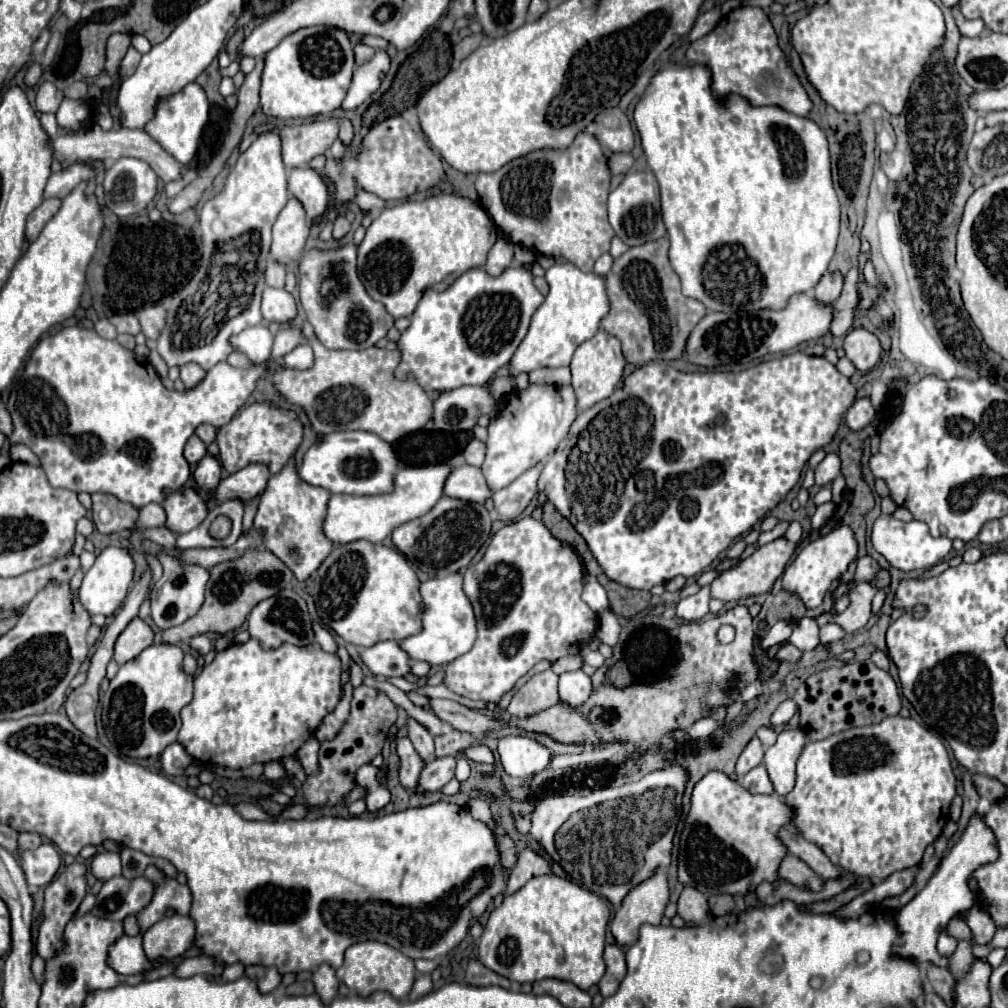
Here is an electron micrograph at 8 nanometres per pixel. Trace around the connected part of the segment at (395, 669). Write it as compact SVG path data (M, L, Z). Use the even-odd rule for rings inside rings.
M379 642L371 648L363 648L361 660L375 676L383 678L407 676L411 672L411 658L399 648L399 642Z

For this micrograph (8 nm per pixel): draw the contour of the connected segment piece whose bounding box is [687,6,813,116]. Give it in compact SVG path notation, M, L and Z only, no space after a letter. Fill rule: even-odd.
M739 6L723 16L709 34L691 42L687 50L687 62L707 64L713 70L713 90L719 96L741 94L753 106L773 104L797 116L807 116L813 108L809 94L801 86L797 74L779 48L777 34L767 14L757 6Z

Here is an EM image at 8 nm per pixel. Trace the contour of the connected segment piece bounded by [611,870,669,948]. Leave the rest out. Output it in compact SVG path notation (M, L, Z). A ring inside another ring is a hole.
M663 870L635 886L611 922L611 934L621 948L635 944L641 924L659 924L669 902L669 888Z

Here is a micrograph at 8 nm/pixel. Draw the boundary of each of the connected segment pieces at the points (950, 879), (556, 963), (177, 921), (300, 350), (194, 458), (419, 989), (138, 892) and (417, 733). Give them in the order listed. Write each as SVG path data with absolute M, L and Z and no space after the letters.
M973 814L969 826L963 830L961 838L953 844L953 848L943 856L937 872L931 876L925 888L897 914L897 928L903 934L903 938L897 942L895 952L915 962L932 962L939 967L946 967L949 958L939 956L935 950L941 928L947 926L951 918L959 916L961 910L969 910L975 904L973 894L969 890L969 878L977 868L995 862L997 858L999 858L999 850L997 850L995 834L985 824L981 814Z
M547 874L531 878L489 914L479 940L479 960L493 972L523 982L557 978L587 990L605 974L603 946L609 922L607 904L569 878Z
M189 916L161 918L143 934L143 950L149 960L173 960L193 946L195 924Z
M297 346L293 352L289 352L285 356L285 362L287 362L287 366L299 368L299 370L311 368L313 366L313 350L311 350L311 346Z
M193 434L193 436L187 440L187 444L185 444L183 456L185 456L185 460L187 460L187 462L195 464L195 462L199 462L199 460L205 456L205 452L207 452L205 444L203 444L203 442Z
M422 975L417 978L410 992L411 999L418 999L433 990L433 981L430 976Z
M115 876L99 890L91 914L121 922L125 916L141 912L149 904L151 896L153 884L147 878L127 880L123 876Z
M409 718L407 724L409 724L409 740L413 742L413 748L419 752L421 760L423 762L433 760L433 752L435 752L435 748L433 748L433 736L427 732L427 728L423 728L413 718Z

